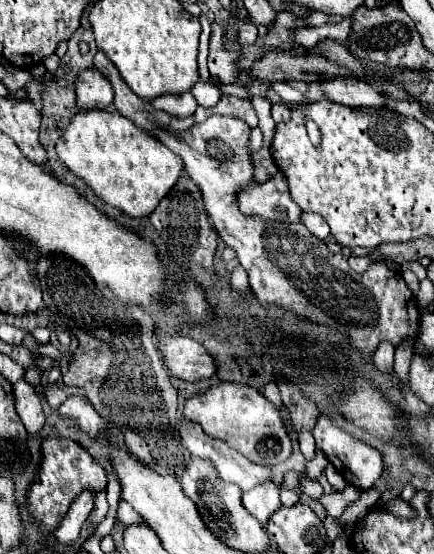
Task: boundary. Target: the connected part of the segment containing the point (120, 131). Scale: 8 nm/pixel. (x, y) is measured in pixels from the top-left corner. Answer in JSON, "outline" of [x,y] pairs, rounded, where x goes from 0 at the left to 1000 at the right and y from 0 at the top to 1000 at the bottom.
{"outline":[[[189,199],[175,202],[129,256],[134,285],[180,318],[189,318],[226,357],[286,379],[309,394],[341,390],[369,368],[373,354],[419,314],[419,289],[387,271],[359,245],[346,245],[272,202]]]}

